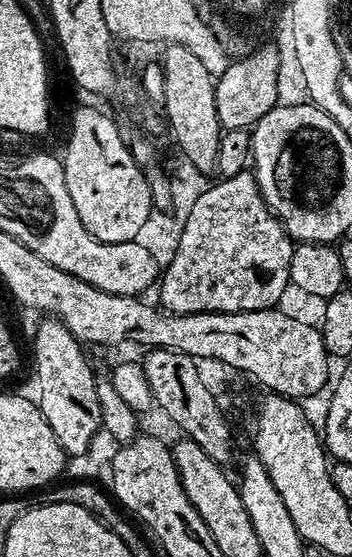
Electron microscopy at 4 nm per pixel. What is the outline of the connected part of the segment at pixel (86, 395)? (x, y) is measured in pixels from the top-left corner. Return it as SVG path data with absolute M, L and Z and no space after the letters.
M43 318L37 324L32 340L38 385L37 406L46 417L65 456L84 457L91 439L101 428L95 370L92 371L80 341L74 338L59 319Z

